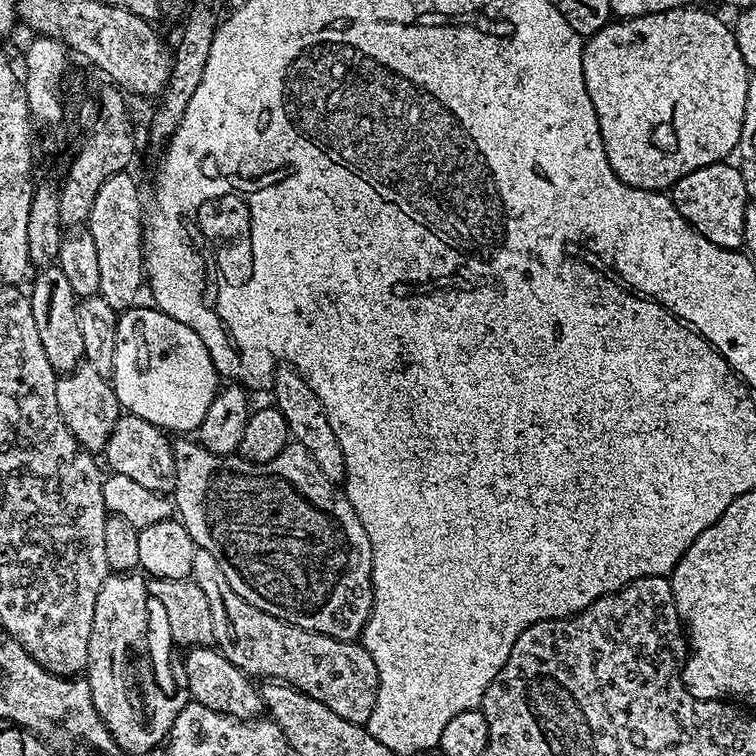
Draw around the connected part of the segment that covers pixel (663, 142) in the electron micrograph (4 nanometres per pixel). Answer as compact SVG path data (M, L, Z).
M687 6L668 10L665 13L650 14L648 17L636 17L633 20L617 19L615 22L609 22L603 28L599 28L593 36L587 37L582 54L582 74L586 84L586 94L590 96L590 102L594 106L606 158L617 178L626 182L631 188L641 188L647 192L671 189L672 185L677 184L686 174L702 166L727 161L728 155L732 156L737 151L739 135L742 134L742 118L750 71L743 62L742 54L739 53L733 29L728 24L724 25L712 12L703 12L700 8Z

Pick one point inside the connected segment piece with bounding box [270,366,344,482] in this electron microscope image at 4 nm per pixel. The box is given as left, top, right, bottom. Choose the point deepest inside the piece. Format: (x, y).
(308, 425)

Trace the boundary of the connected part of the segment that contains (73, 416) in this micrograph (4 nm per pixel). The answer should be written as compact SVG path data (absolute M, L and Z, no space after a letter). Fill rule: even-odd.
M81 363L74 371L61 375L56 381L58 414L81 448L93 454L103 453L114 426L120 421L122 409L109 377L98 374L88 363Z

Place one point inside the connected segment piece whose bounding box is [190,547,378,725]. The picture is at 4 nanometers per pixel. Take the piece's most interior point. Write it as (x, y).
(340, 674)

